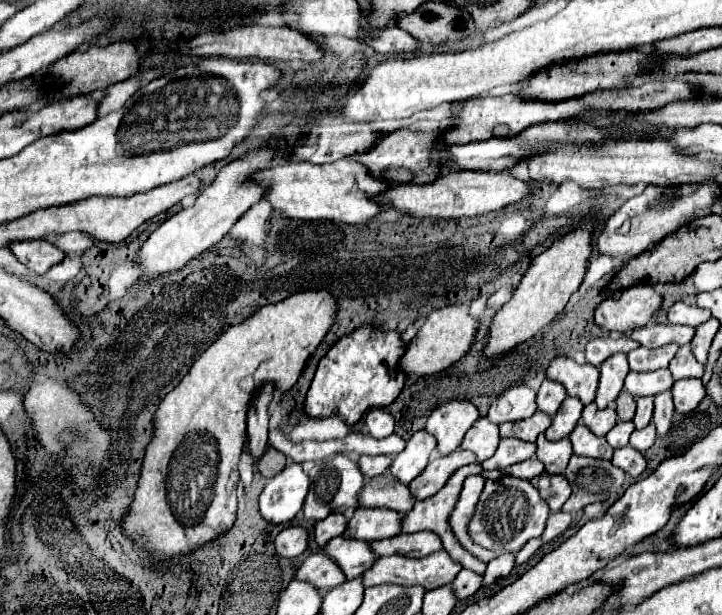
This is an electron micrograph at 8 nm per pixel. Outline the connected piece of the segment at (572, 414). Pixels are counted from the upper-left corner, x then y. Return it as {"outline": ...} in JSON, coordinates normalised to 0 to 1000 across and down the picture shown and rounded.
{"outline":[[[787,646],[787,649],[778,655],[778,662],[773,665],[773,672],[767,675],[765,691],[756,698],[756,704],[753,704],[756,714],[773,717],[773,714],[787,711],[787,707],[795,701],[801,681],[803,681],[806,662],[809,662],[809,659],[803,655],[801,646]]]}

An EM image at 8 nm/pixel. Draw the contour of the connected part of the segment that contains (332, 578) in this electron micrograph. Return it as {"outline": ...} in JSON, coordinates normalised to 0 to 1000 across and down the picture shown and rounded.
{"outline":[[[435,899],[418,915],[418,922],[410,932],[410,941],[432,948],[443,964],[452,964],[454,958],[476,948],[479,935],[463,915],[463,909],[457,909],[449,899]]]}

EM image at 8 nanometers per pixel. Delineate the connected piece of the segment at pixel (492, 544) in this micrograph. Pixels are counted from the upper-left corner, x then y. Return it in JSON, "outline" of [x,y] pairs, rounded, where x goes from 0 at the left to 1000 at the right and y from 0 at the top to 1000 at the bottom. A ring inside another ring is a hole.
{"outline":[[[693,776],[673,782],[657,841],[651,847],[651,873],[681,896],[720,896],[734,876],[748,873],[762,828],[734,782],[715,776]]]}

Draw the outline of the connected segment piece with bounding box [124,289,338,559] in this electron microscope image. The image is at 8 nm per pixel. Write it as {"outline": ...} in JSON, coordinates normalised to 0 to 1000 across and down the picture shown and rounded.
{"outline":[[[427,470],[402,480],[399,486],[382,496],[363,499],[346,519],[319,532],[305,551],[299,551],[271,584],[271,590],[266,593],[260,610],[249,620],[249,626],[227,646],[227,652],[216,668],[213,711],[202,730],[186,818],[172,844],[172,860],[183,873],[199,876],[202,893],[213,909],[233,909],[249,899],[260,899],[283,886],[285,880],[299,876],[305,867],[316,863],[324,854],[330,750],[341,711],[341,672],[343,672],[346,737],[352,750],[357,750],[357,743],[368,733],[371,724],[371,659],[380,642],[380,623],[382,633],[399,636],[413,620],[424,587],[463,528],[465,493],[468,489],[460,476]]]}

